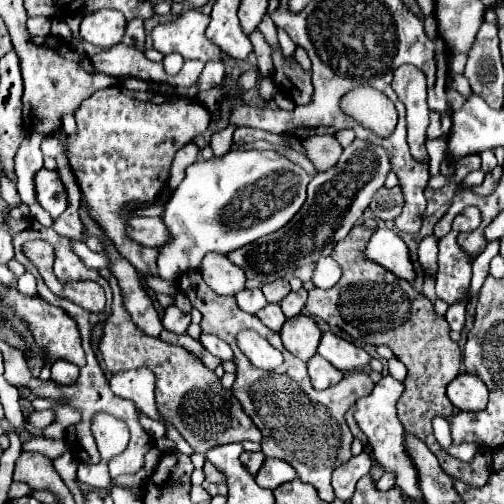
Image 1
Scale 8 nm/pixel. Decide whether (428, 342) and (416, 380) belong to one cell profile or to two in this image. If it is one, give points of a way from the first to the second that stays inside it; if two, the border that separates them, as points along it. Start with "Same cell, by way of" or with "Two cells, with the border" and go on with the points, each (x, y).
Same cell, by way of (415, 359)

